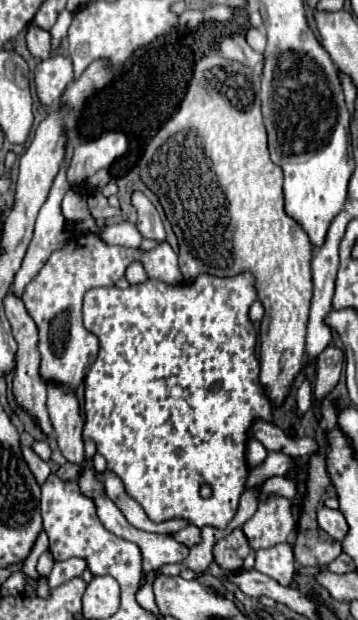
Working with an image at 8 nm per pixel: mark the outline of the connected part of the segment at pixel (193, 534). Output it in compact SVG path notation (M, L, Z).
M187 525L185 529L175 533L175 539L187 539L187 547L193 547L201 541L201 529L197 525Z

